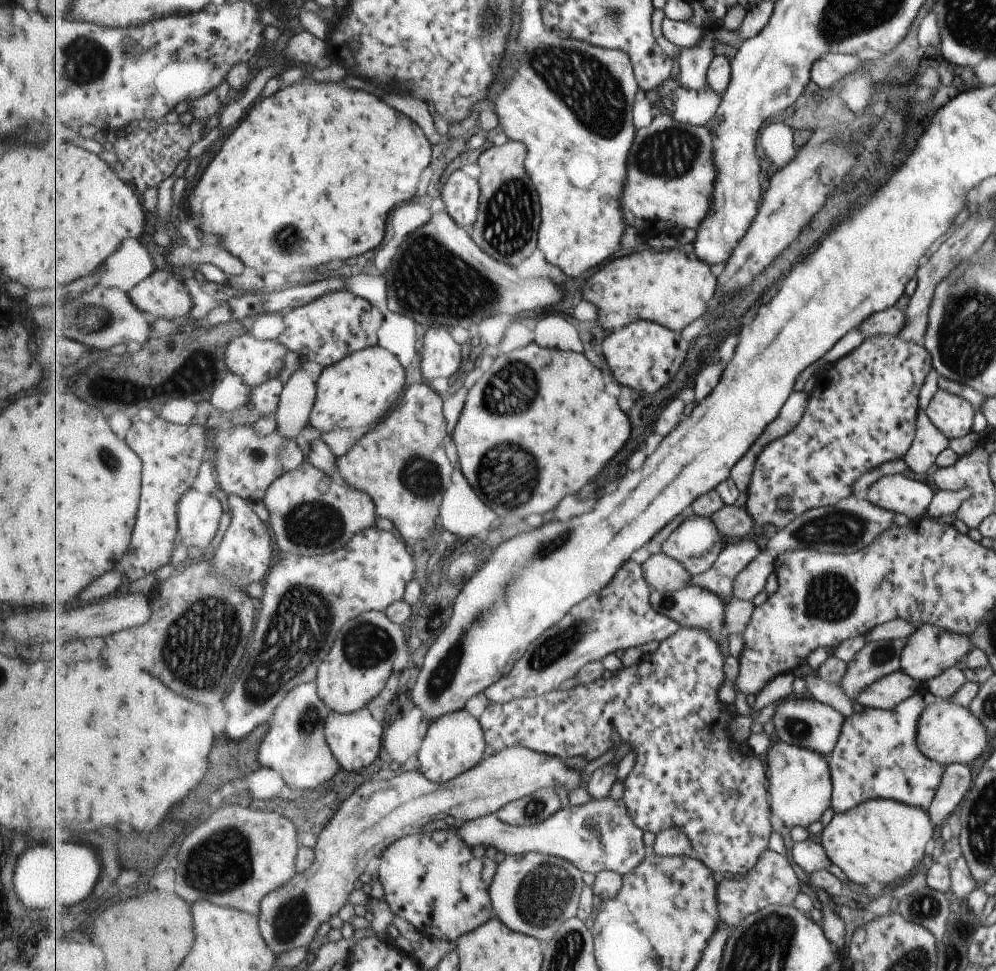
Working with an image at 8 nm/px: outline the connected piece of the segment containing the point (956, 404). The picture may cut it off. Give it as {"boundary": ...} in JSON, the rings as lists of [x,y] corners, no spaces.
{"boundary":[[[938,388],[924,413],[943,436],[958,439],[971,431],[972,420],[978,412],[960,396]]]}

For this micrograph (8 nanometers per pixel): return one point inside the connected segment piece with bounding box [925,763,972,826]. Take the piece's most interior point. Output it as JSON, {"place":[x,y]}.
{"place":[956,778]}

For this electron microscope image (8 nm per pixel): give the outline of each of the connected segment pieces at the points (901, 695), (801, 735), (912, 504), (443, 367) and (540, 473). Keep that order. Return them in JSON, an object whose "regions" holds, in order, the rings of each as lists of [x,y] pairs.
{"regions":[[[[900,668],[872,682],[854,698],[863,708],[895,708],[897,704],[916,694],[917,684]]],[[[786,695],[776,702],[776,711],[772,717],[779,740],[789,744],[813,749],[827,757],[838,741],[844,717],[837,710],[812,698],[801,699],[795,695]]],[[[900,474],[879,477],[870,484],[864,499],[894,513],[906,516],[911,522],[923,516],[933,492],[927,485]]],[[[429,326],[424,334],[421,374],[427,381],[451,378],[461,368],[461,346],[451,336],[451,328]]],[[[533,342],[521,350],[499,356],[491,370],[470,388],[453,434],[459,467],[471,480],[481,500],[499,512],[499,516],[515,514],[525,518],[555,510],[565,496],[581,492],[591,484],[623,450],[633,432],[629,416],[619,408],[620,399],[607,394],[605,386],[603,372],[583,353],[574,350],[549,350]]]]}

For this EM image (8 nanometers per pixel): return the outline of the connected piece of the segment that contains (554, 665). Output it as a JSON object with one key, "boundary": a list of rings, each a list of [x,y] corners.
{"boundary":[[[629,560],[616,574],[611,585],[576,604],[559,624],[533,641],[515,668],[490,686],[484,694],[490,702],[501,704],[518,698],[546,695],[557,691],[567,680],[576,678],[585,665],[603,660],[617,650],[624,651],[647,642],[662,643],[681,627],[680,623],[665,616],[652,605],[651,586],[643,566]]]}

